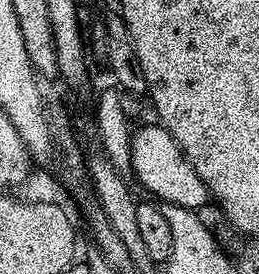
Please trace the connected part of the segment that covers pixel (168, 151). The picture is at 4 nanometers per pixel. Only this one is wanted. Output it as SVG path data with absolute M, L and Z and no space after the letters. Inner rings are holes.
M153 123L146 125L143 129L135 128L132 139L132 163L130 169L138 176L138 181L153 195L159 202L167 205L179 205L185 209L195 211L201 210L205 201L211 200L210 188L196 175L196 167L184 155L184 151L176 143L165 125Z

